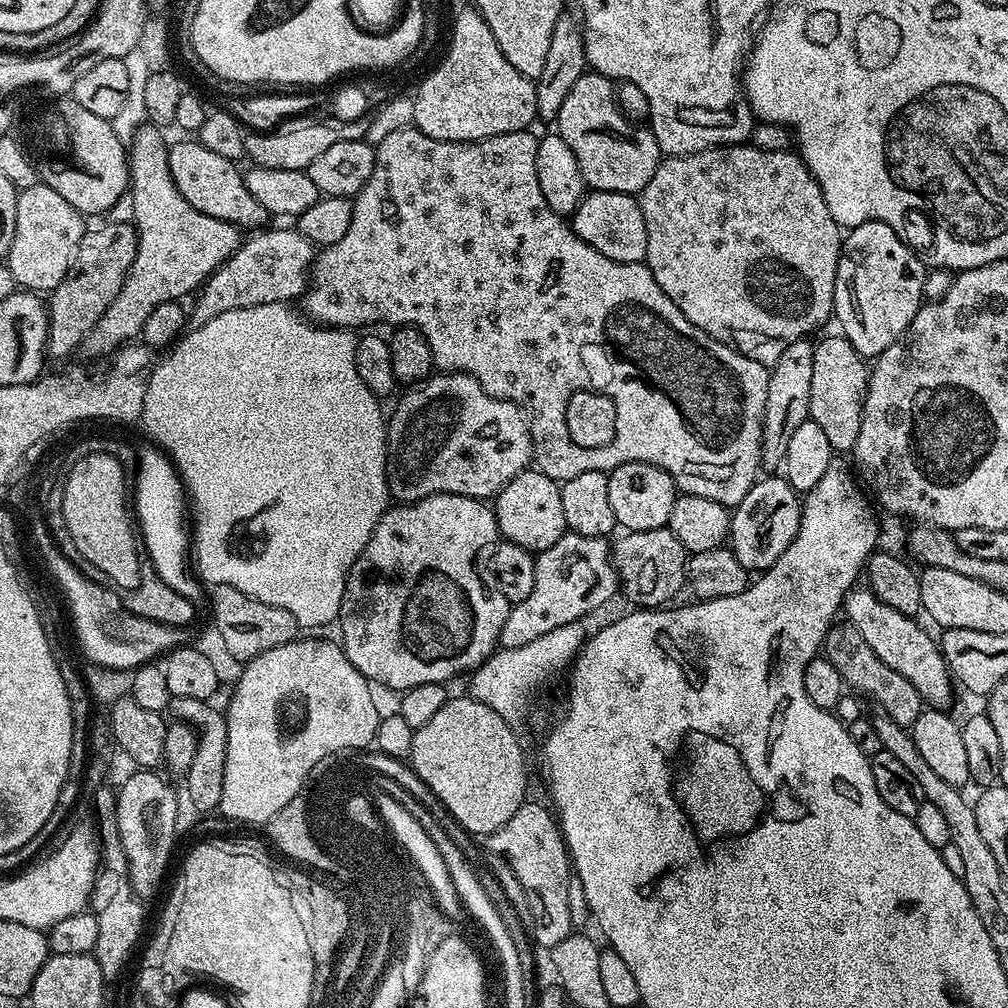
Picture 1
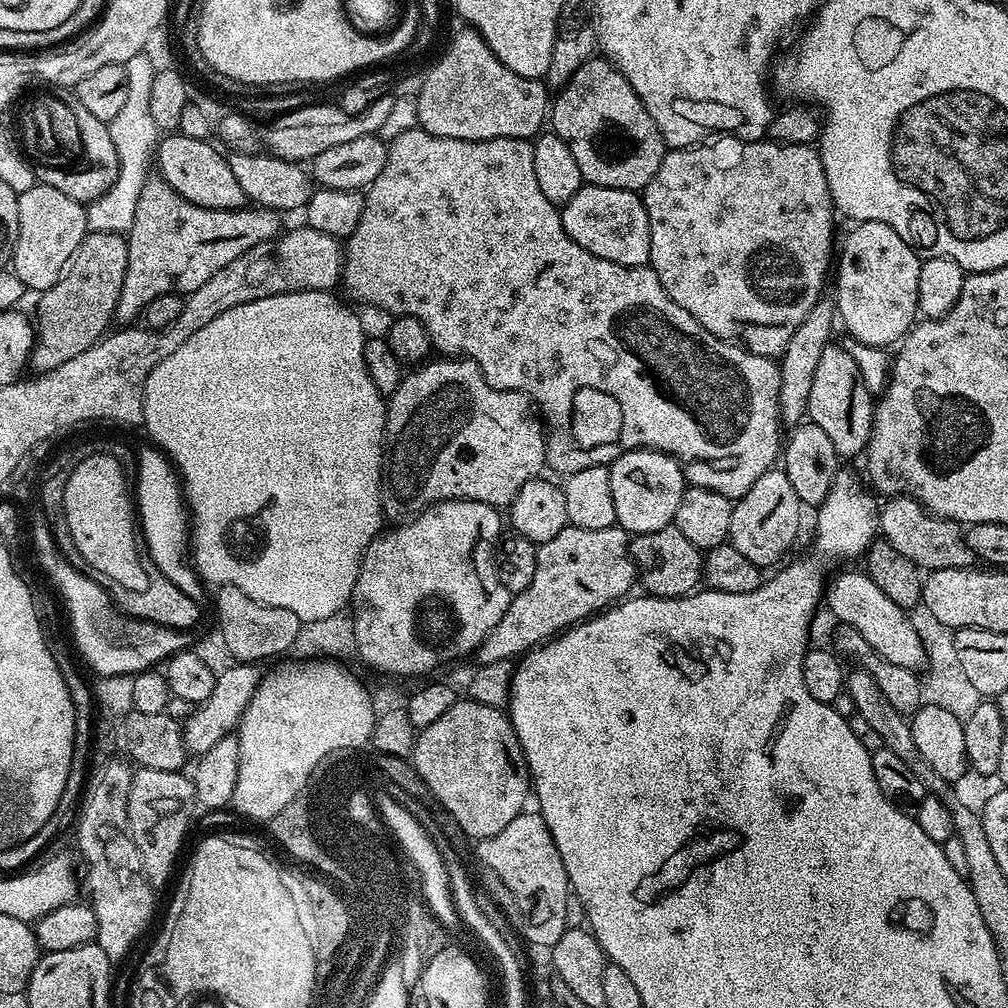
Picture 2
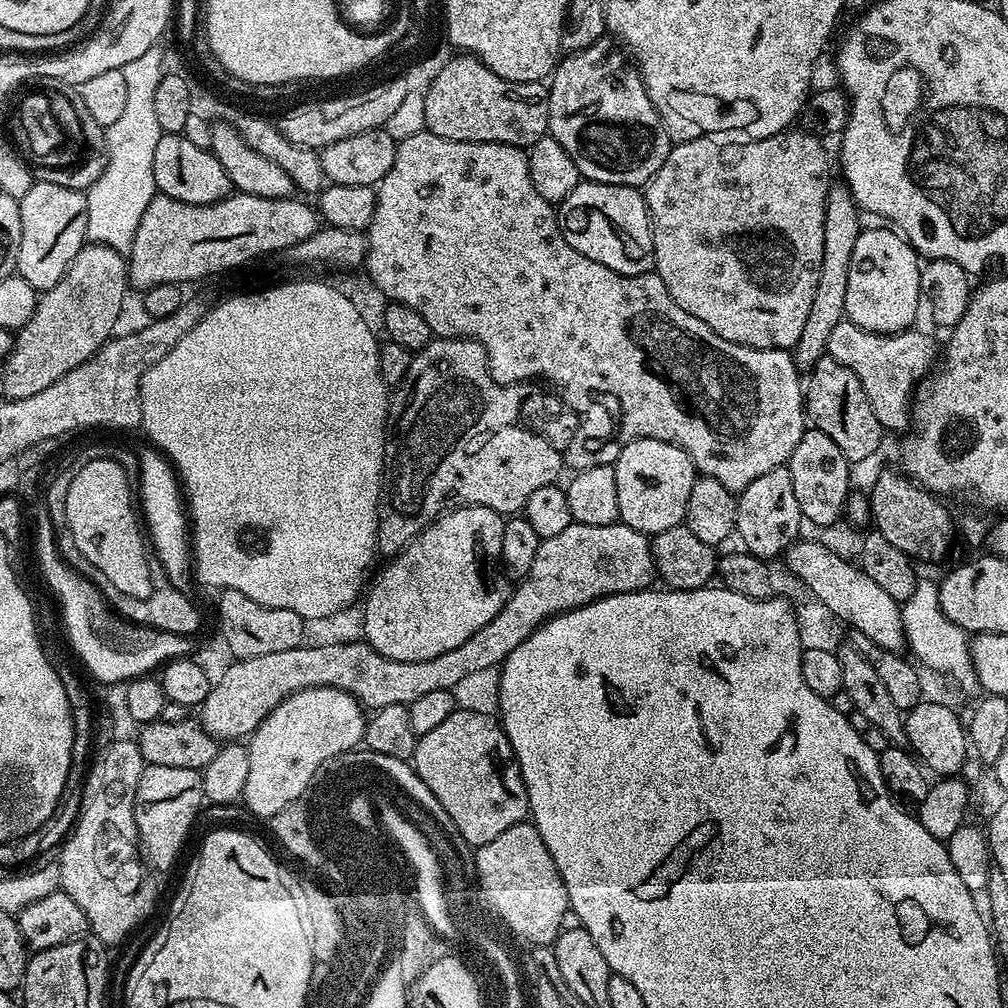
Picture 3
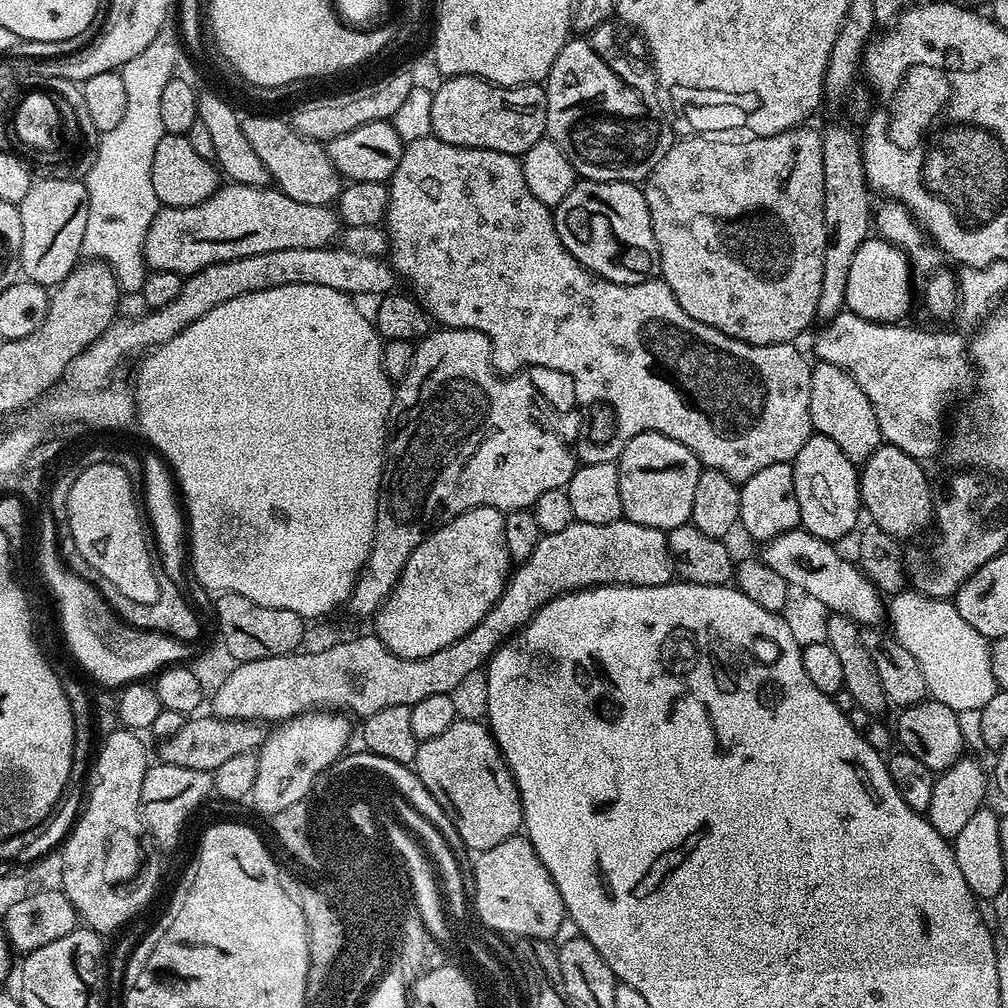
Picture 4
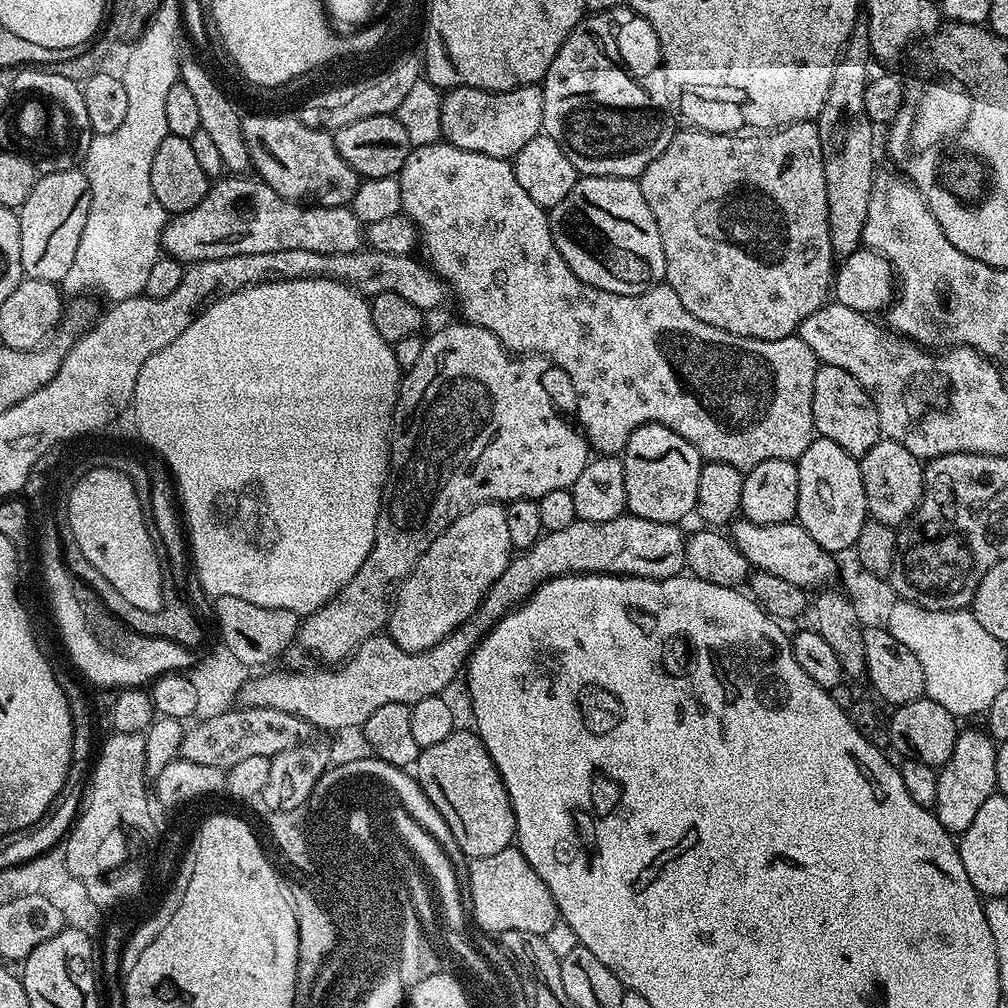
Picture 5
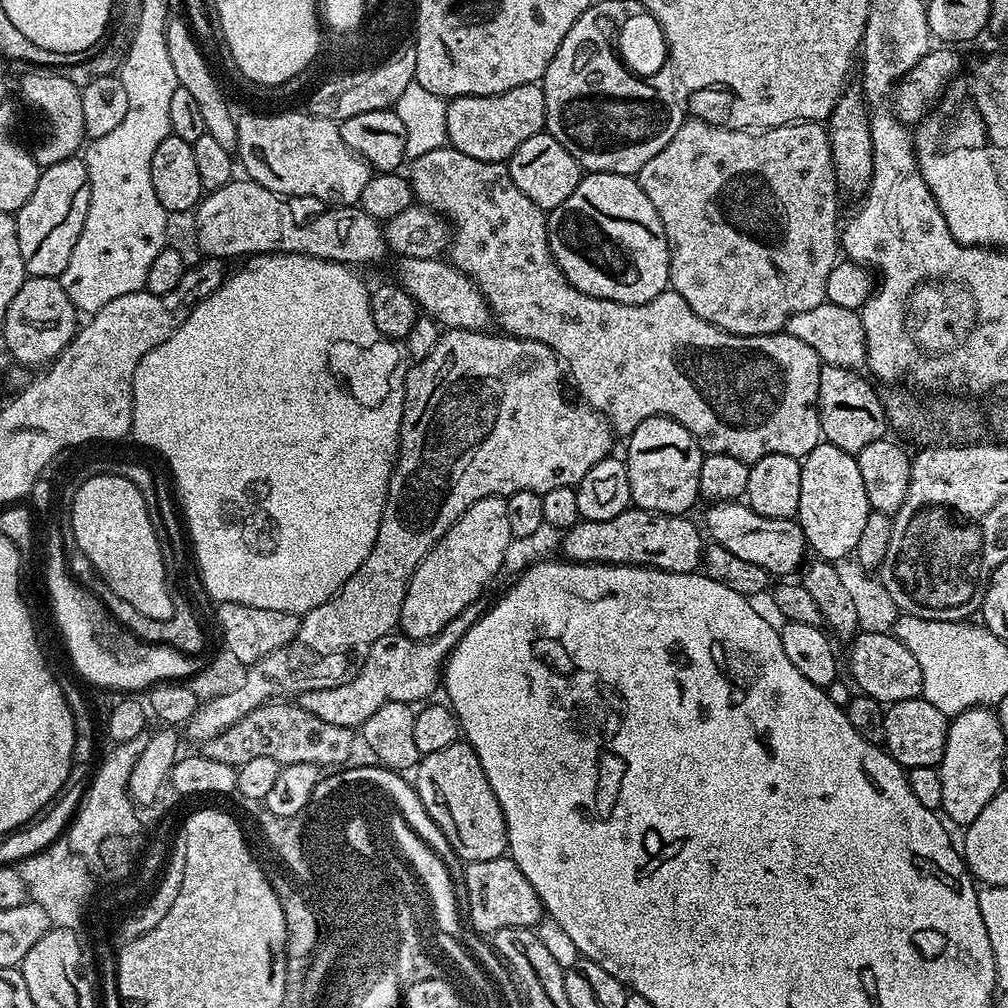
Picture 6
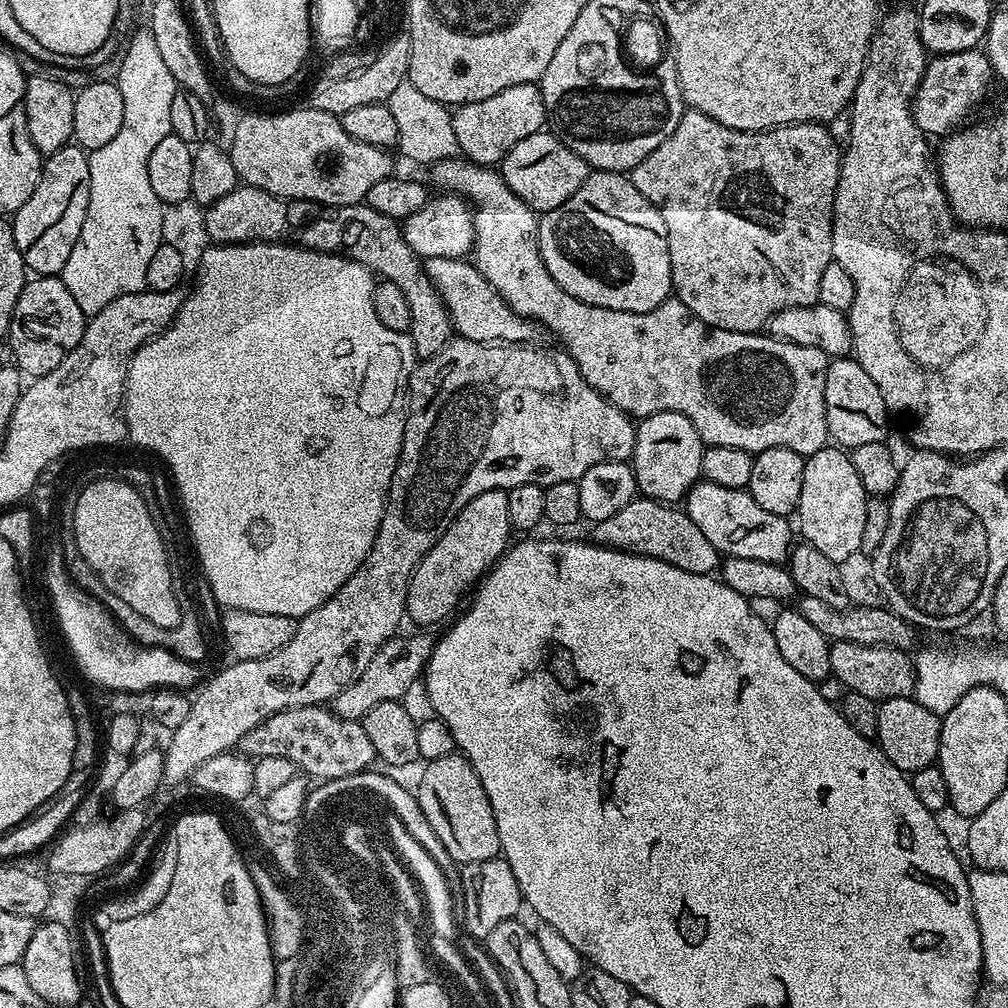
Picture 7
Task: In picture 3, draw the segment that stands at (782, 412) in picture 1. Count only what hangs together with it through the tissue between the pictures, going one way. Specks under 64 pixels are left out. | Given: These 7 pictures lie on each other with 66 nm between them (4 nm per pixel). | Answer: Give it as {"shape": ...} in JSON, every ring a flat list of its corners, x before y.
{"shape":[[843,182,828,185,826,218,824,219,824,237,822,238,822,270,818,274,818,287,814,289,814,302,810,302,810,314,802,325,802,334,794,349,796,366,801,370,810,370,826,355,830,334,840,320,845,319,846,285,850,279,850,257,854,254,854,242,862,231,860,224,861,209,856,207,852,192]]}

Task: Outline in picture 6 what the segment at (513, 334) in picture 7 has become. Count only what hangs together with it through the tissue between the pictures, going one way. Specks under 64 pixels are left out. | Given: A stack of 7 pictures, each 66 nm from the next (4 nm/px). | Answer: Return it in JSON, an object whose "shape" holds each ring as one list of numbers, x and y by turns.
{"shape":[[399,257,395,261,395,283,414,298,414,302,422,309,425,317,431,318,445,329,461,328,471,332,482,332,489,327,493,319,492,311,478,286,464,272,459,272,451,262,444,258,431,260,430,258]]}

